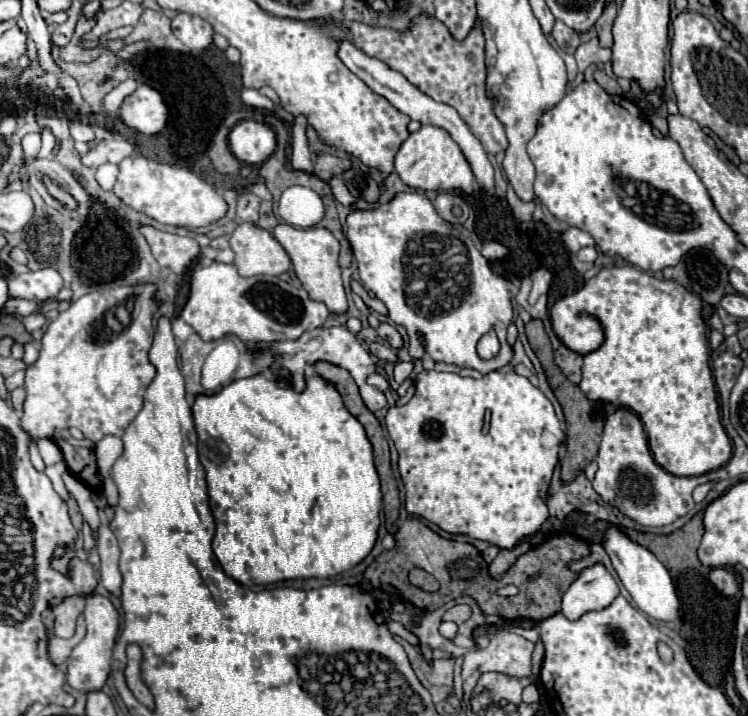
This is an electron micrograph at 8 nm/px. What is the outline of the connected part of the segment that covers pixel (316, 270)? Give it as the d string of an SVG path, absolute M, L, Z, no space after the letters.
M282 222L274 228L274 238L288 252L288 256L292 260L292 266L296 270L296 276L302 282L302 286L308 290L310 298L324 302L330 312L336 312L336 314L346 312L348 304L346 304L346 294L344 294L344 288L342 288L340 266L338 266L340 246L338 246L338 240L334 238L334 234L326 228L322 228L322 226L296 228L296 226L290 226L290 224Z

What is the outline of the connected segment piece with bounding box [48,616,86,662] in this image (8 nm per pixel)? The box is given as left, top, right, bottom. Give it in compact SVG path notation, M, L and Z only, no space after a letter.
M80 616L78 618L78 626L76 626L76 634L72 638L68 638L68 640L64 640L64 638L50 638L48 640L48 658L52 662L66 662L70 652L72 652L72 648L84 638L84 632L86 632L86 624L84 624L84 618Z

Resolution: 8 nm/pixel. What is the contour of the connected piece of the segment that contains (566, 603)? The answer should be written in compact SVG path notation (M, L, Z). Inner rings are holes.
M602 562L584 568L578 572L576 580L570 584L562 598L562 614L570 620L580 618L584 612L606 608L616 596L620 588Z

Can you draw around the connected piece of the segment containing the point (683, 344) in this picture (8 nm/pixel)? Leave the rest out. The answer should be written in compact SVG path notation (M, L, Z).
M612 266L602 268L578 292L562 298L558 304L594 316L604 328L604 344L584 356L580 390L592 402L602 400L636 412L652 440L652 456L664 470L676 476L700 476L730 460L732 446L718 414L716 388L708 364L706 322L702 320L704 300L700 296L674 280L658 280L636 266Z

